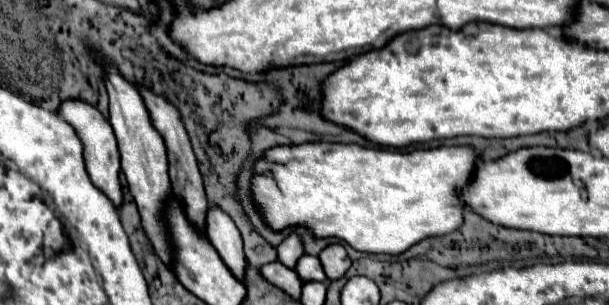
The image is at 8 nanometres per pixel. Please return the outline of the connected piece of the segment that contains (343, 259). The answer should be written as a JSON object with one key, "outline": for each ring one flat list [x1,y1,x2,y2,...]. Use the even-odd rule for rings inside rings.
{"outline":[[330,244,320,252,320,262,324,266,324,272,328,274,328,280,342,278,348,268,352,266,352,260,346,254,346,248,342,244]]}

